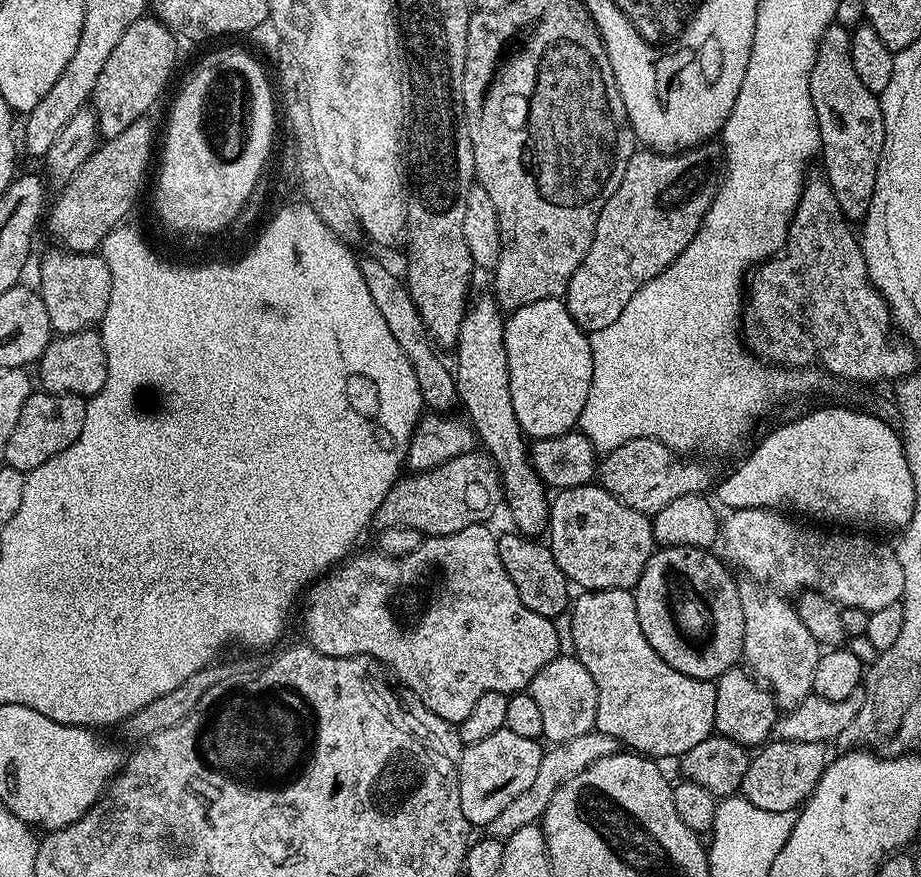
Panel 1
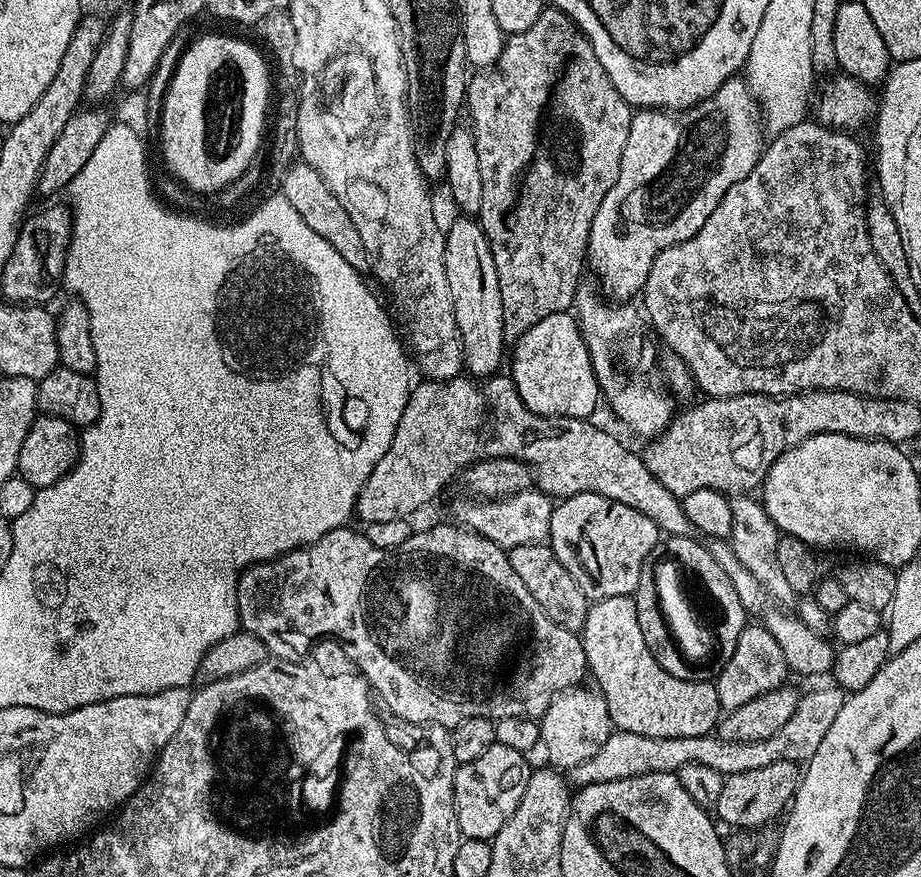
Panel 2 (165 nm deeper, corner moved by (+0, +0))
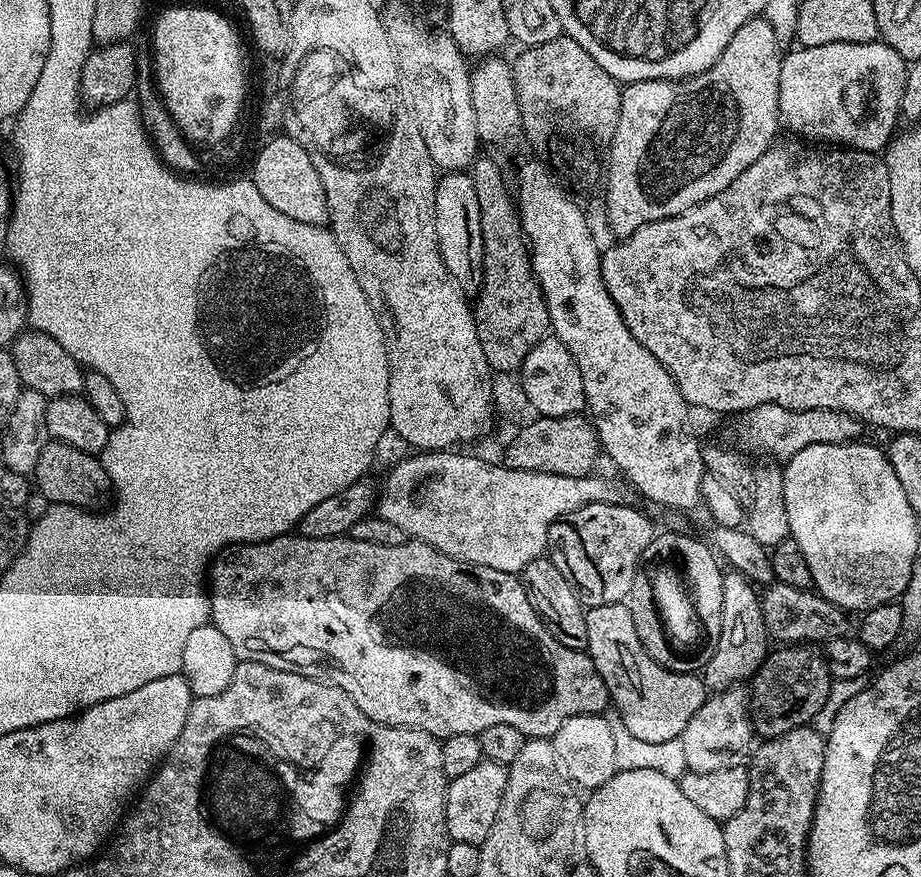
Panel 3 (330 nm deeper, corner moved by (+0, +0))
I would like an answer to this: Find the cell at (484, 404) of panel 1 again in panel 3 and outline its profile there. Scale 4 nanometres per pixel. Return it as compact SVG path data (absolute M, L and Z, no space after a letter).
M467 171L445 172L436 181L434 218L438 246L446 270L460 283L465 293L479 293L484 282L484 247L482 246L482 214L478 206L478 190Z

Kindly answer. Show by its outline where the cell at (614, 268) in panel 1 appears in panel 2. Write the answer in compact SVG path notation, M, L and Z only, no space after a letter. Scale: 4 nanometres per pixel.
M747 79L726 81L710 98L683 109L685 120L676 116L654 108L633 115L618 182L602 198L590 226L587 267L600 279L599 291L616 302L641 295L654 258L662 250L694 238L726 190L754 170L766 147L762 117Z

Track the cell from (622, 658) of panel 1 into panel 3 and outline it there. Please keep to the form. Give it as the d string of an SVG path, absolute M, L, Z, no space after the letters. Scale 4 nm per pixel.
M627 603L594 606L584 613L586 618L587 654L608 691L608 699L620 712L630 734L645 742L678 739L686 722L698 714L710 689L695 672L675 672L663 668L642 646L634 618Z

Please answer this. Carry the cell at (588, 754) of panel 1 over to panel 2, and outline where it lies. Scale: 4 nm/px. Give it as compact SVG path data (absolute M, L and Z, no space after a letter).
M835 686L816 688L808 693L805 691L786 726L782 726L778 734L770 734L770 738L762 738L758 742L726 742L715 734L690 738L646 738L642 734L616 730L610 738L606 738L606 746L602 746L594 758L586 758L586 762L578 762L578 766L567 769L566 780L569 785L582 789L598 782L618 782L622 778L634 778L642 774L676 774L687 764L710 766L710 770L718 770L718 774L726 777L742 774L742 770L770 766L770 762L806 762L814 750L818 750L822 738L826 738L830 722L838 718L838 710L842 710L845 699L845 693Z

